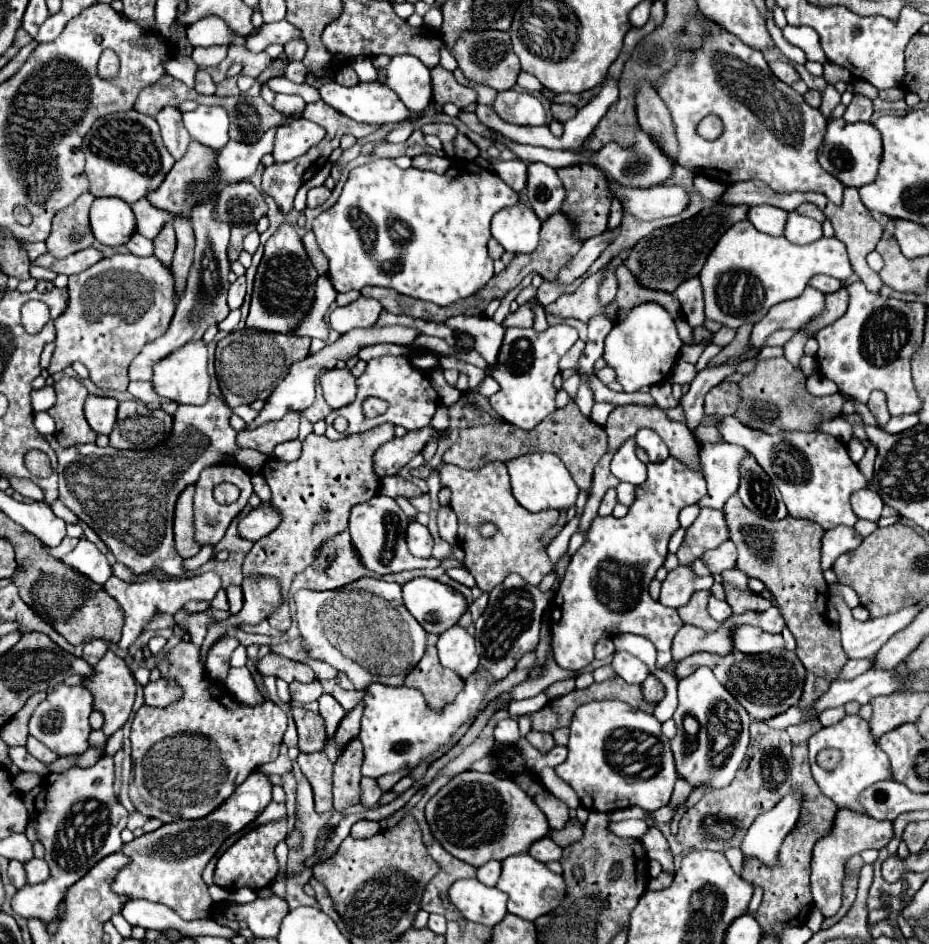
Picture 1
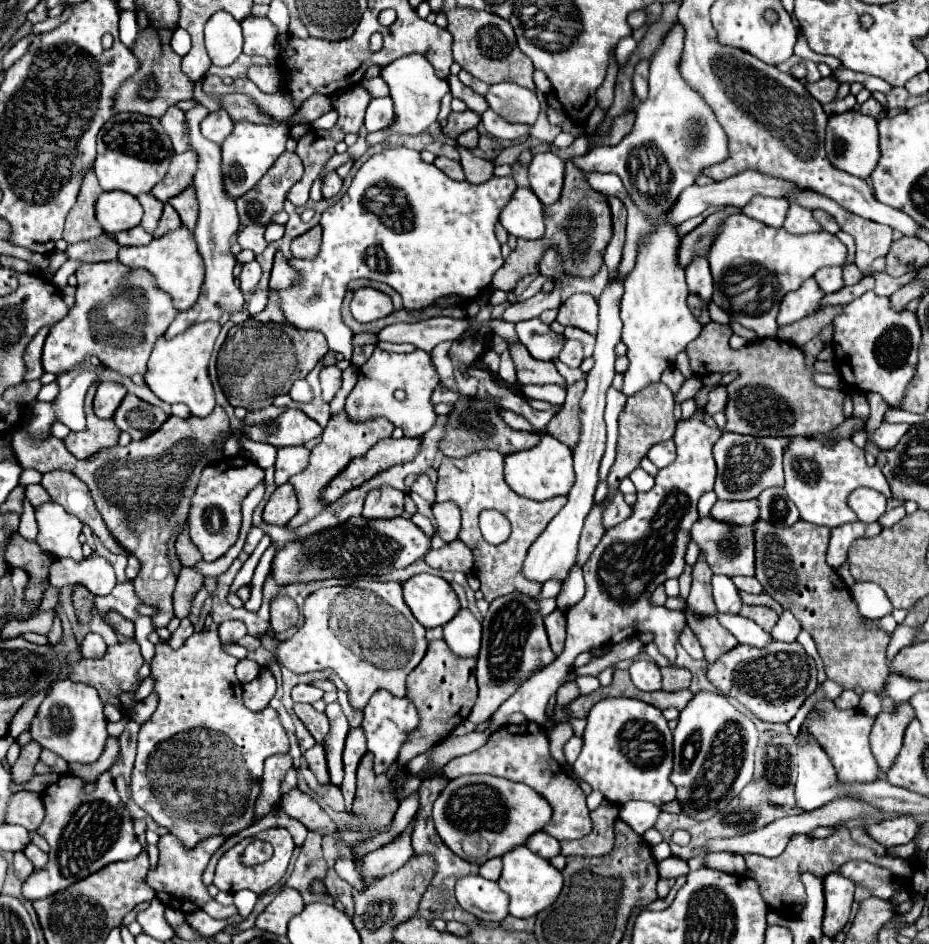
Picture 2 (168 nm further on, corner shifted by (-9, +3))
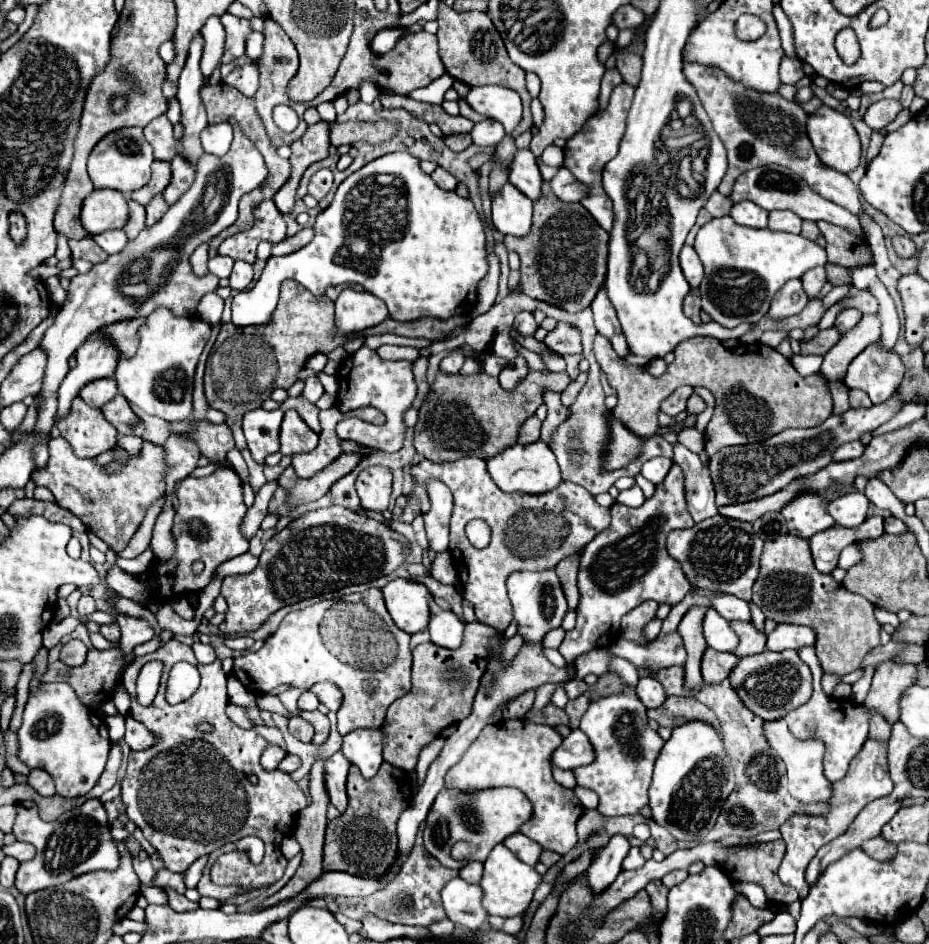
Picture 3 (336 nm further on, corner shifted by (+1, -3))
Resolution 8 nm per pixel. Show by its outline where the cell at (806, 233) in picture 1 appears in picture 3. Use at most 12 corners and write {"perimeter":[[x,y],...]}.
{"perimeter":[[790,210],[768,216],[770,230],[800,234],[802,220]]}

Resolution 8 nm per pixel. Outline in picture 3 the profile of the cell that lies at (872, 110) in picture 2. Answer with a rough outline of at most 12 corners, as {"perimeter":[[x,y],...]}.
{"perimeter":[[880,100],[868,108],[864,122],[882,130],[896,118],[902,104]]}

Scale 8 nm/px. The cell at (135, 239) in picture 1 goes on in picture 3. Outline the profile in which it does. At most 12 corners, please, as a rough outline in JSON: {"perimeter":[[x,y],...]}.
{"perimeter":[[124,230],[92,236],[104,252],[116,254],[128,242]]}

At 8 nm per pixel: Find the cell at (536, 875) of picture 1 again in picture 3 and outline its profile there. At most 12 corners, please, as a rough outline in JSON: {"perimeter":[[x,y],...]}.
{"perimeter":[[496,844],[484,862],[490,916],[528,910],[542,876]]}

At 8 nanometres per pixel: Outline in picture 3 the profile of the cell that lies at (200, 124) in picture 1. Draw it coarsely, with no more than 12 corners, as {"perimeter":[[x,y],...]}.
{"perimeter":[[228,122],[208,124],[202,130],[202,148],[224,156],[232,144]]}

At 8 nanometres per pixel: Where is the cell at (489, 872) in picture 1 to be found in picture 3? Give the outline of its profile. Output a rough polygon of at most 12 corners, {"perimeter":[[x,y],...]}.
{"perimeter":[[468,862],[460,868],[460,878],[478,884],[482,862]]}

